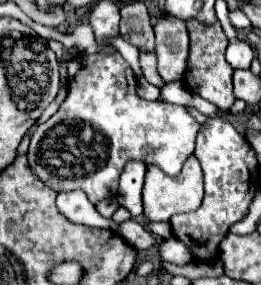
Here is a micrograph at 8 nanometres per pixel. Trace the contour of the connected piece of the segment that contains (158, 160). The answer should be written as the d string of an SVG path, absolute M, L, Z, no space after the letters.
M118 52L106 54L78 54L68 62L68 96L58 112L50 116L30 138L28 166L44 186L56 192L82 190L92 204L118 194L118 178L128 160L142 160L146 166L156 166L170 176L182 170L186 158L194 152L194 140L200 124L186 112L184 106L166 104L162 100L148 102L136 94L136 78L130 66Z

